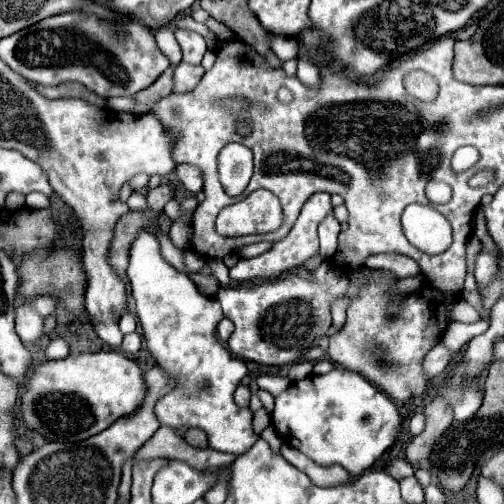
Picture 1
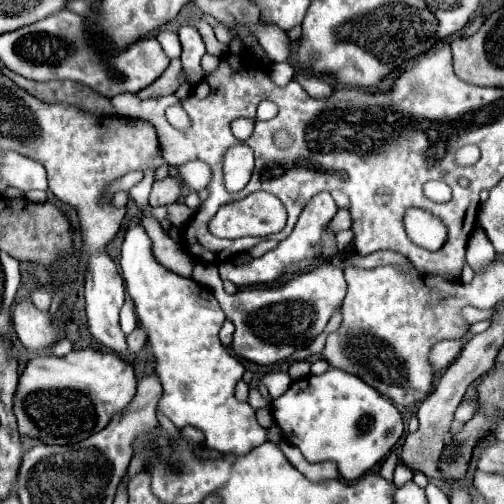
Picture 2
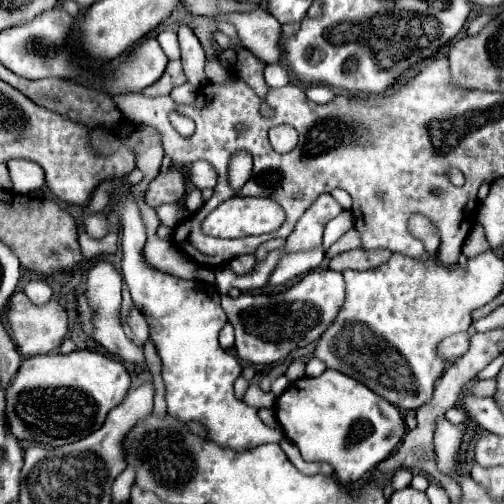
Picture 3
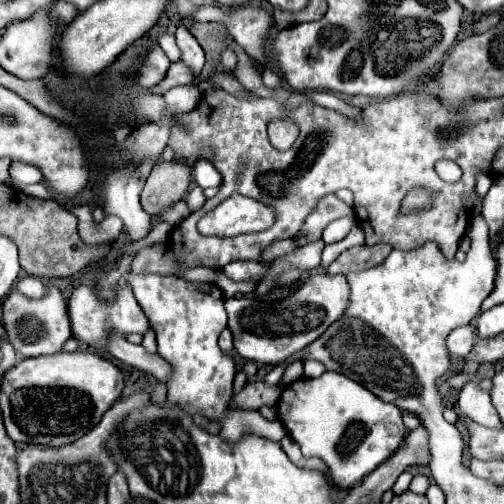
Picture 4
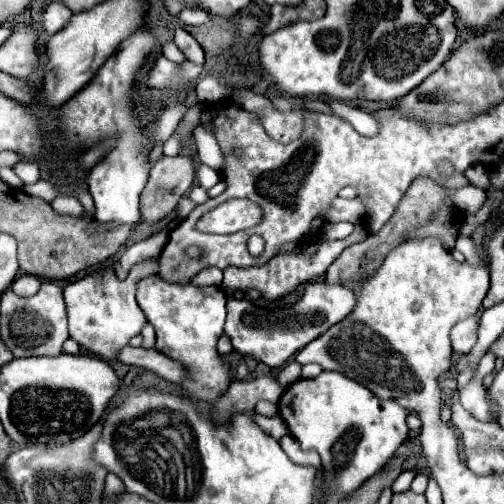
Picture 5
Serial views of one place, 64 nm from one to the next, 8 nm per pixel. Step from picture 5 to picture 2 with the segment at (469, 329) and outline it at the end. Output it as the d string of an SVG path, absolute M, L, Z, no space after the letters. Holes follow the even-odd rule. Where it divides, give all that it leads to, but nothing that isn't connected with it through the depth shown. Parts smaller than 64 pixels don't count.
M442 340L440 344L434 344L434 348L430 352L432 368L436 368L436 372L448 368L456 360L456 356L460 354L462 346L464 346L462 340Z

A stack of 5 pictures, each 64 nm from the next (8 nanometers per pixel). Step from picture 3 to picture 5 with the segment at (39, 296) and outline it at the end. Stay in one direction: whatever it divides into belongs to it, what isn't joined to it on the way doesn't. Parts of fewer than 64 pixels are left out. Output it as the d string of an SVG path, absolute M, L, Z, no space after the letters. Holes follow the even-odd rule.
M22 274L14 280L12 284L12 290L18 294L18 296L34 296L38 290L40 290L40 278L36 276L30 276L30 274Z

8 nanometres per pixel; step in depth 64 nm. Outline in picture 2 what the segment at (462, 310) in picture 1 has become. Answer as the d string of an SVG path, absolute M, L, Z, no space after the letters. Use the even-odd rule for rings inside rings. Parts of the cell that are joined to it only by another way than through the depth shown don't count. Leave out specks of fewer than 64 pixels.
M468 306L462 314L464 314L464 318L466 318L466 322L468 322L468 324L480 322L480 320L484 320L484 318L492 318L492 310L478 310L478 312L472 312L472 308L470 308L470 306Z

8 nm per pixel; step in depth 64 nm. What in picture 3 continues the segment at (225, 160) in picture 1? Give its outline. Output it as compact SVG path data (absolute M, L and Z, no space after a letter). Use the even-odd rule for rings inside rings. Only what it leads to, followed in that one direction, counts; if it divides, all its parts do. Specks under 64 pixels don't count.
M238 152L236 158L232 158L228 166L230 188L240 190L248 182L250 172L252 172L252 156L248 156L248 152Z

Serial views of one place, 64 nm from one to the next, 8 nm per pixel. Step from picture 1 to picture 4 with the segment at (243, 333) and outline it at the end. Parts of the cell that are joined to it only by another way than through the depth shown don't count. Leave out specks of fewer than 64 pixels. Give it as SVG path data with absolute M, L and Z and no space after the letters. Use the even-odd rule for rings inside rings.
M326 272L312 274L294 294L278 302L262 302L258 298L228 298L224 308L228 312L228 328L234 336L234 348L244 360L256 364L282 364L290 354L312 344L332 322L346 310L350 288L344 276L328 276Z

